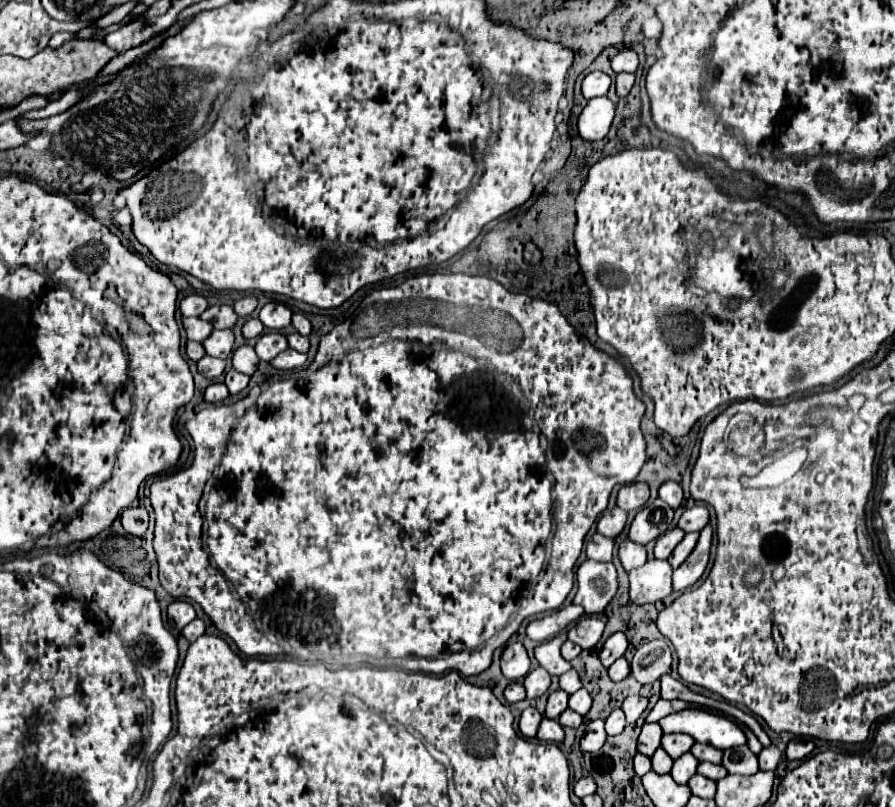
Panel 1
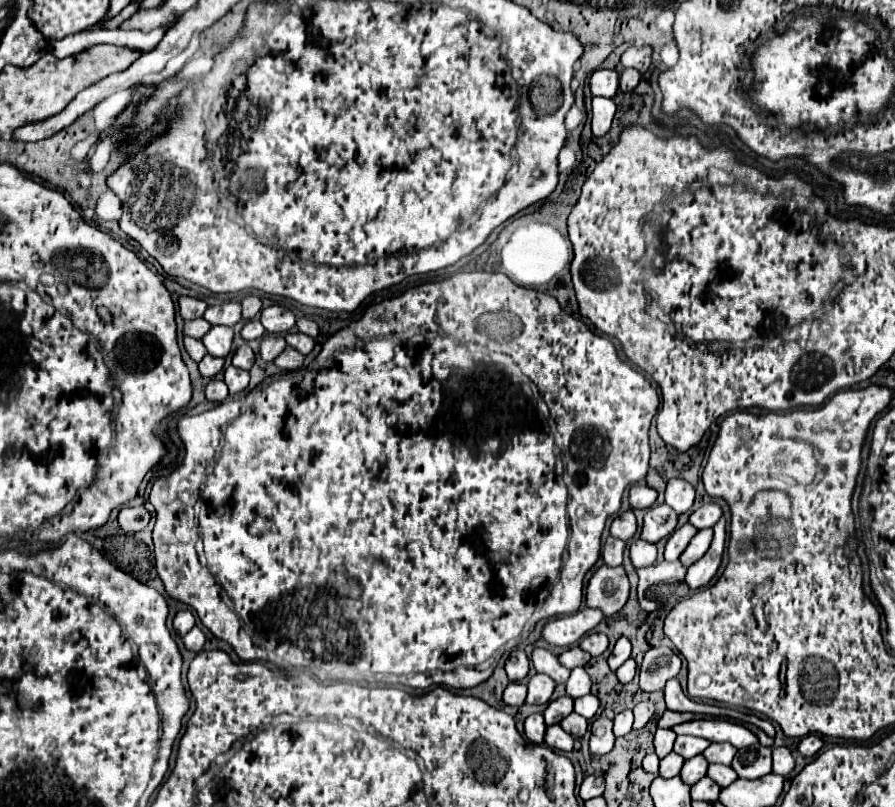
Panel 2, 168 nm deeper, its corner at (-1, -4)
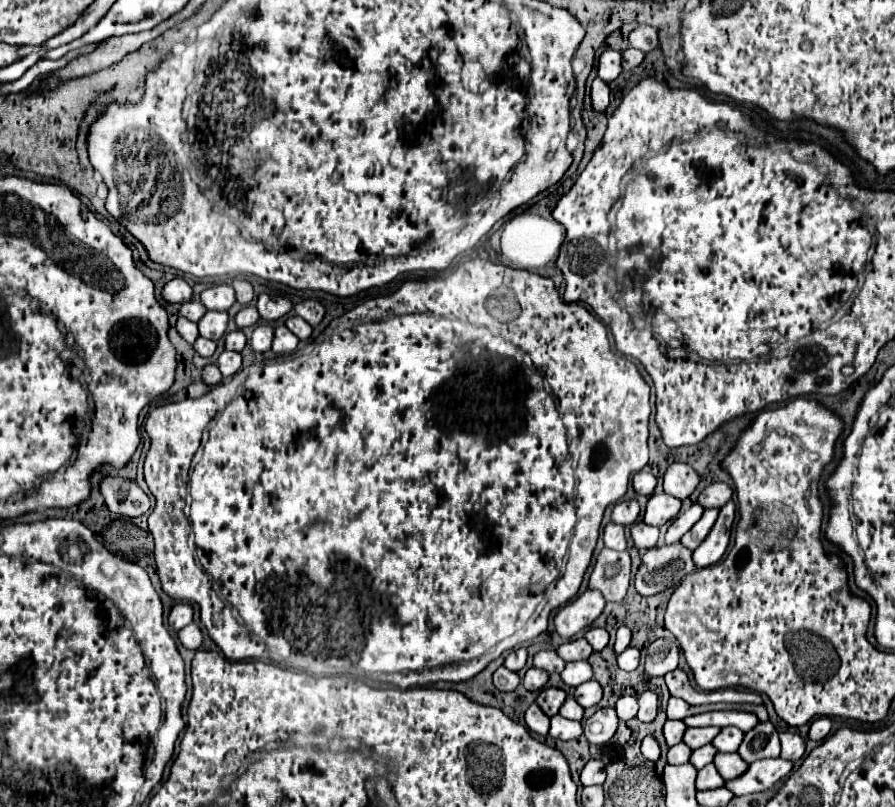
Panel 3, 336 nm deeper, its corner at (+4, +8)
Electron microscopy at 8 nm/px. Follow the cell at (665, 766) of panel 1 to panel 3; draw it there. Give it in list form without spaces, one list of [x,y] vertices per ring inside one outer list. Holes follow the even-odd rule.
[[[683,742],[677,744],[677,746],[671,746],[669,752],[667,752],[667,762],[669,764],[685,764],[685,762],[689,762],[691,752],[693,750],[689,746],[685,746]]]

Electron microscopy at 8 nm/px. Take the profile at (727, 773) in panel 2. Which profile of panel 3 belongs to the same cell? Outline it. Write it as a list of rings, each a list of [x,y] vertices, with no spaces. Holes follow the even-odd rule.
[[[717,754],[715,756],[715,766],[717,766],[719,774],[723,776],[723,780],[739,778],[749,768],[749,764],[745,760],[741,760],[739,754]]]

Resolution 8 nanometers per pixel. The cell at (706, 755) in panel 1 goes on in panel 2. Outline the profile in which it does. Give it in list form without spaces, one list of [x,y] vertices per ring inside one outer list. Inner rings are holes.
[[[710,744],[710,746],[708,746],[708,750],[704,750],[704,752],[702,752],[702,756],[704,756],[704,758],[708,758],[708,762],[730,764],[736,752],[738,752],[738,750],[736,750],[734,746],[730,746],[730,744]]]

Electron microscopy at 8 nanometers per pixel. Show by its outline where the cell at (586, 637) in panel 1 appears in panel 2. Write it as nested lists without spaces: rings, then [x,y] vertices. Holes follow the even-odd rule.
[[[592,632],[592,634],[584,636],[584,638],[578,642],[578,646],[580,646],[582,650],[586,650],[588,654],[592,654],[592,656],[600,656],[600,654],[608,648],[608,638],[606,638],[606,634],[602,634],[602,632]]]

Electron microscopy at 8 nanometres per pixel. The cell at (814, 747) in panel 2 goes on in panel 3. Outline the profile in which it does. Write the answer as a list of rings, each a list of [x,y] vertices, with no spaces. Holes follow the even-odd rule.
[[[823,716],[823,718],[817,718],[817,720],[811,724],[811,728],[809,728],[809,738],[821,742],[821,740],[825,740],[825,738],[829,736],[829,732],[831,732],[831,718]]]

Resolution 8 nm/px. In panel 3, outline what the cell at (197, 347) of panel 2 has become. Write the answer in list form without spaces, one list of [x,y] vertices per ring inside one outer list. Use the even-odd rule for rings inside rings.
[[[179,318],[177,320],[177,332],[191,344],[193,340],[197,340],[197,336],[199,336],[199,332],[197,332],[197,324],[193,324],[191,320],[187,320],[187,318]]]

